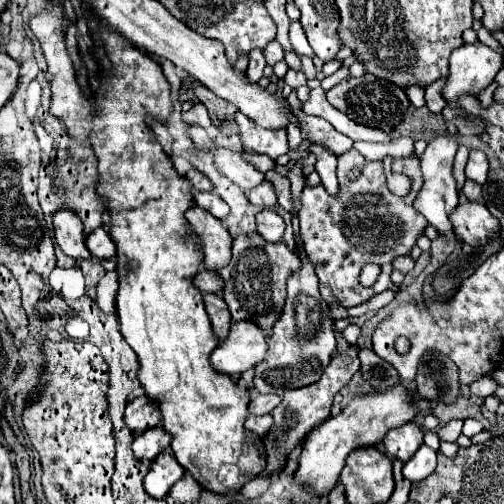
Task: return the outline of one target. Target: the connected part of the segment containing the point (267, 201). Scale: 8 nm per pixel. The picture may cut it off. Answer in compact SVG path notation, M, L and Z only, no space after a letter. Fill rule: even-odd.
M263 181L263 183L257 185L255 189L251 189L251 191L247 193L247 199L249 199L253 205L263 207L263 209L271 209L271 207L277 203L273 185L271 185L269 181Z

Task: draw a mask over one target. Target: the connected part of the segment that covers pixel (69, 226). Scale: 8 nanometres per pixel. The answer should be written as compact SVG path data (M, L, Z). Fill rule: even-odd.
M59 209L53 217L53 229L55 229L55 241L61 247L61 251L73 259L89 259L91 253L85 247L83 237L83 223L71 209Z

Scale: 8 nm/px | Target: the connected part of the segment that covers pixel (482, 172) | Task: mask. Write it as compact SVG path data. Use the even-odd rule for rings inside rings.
M471 151L471 153L469 153L467 167L465 167L467 179L471 179L471 181L475 181L475 183L485 183L487 171L489 171L489 165L487 165L485 153L483 153L483 151Z

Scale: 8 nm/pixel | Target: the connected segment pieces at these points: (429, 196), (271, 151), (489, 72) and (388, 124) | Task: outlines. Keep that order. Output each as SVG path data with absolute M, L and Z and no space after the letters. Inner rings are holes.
M437 137L431 141L421 155L421 175L423 175L423 187L419 189L413 207L441 233L441 235L451 235L453 227L449 221L451 211L459 205L459 189L453 177L453 159L457 153L457 141L453 137Z
M235 113L235 123L239 129L241 143L247 151L269 155L271 159L277 159L289 151L287 147L287 133L285 129L265 129L245 117L243 113Z
M483 43L463 45L449 57L449 75L443 85L443 99L449 107L459 107L459 97L479 95L501 69L503 57Z
M363 75L359 79L345 79L339 85L335 85L333 89L327 91L327 101L339 109L341 113L345 113L351 121L367 125L367 127L377 127L377 129L385 129L391 131L393 127L397 127L403 121L403 115L409 109L409 99L405 95L405 91L401 87L397 87L395 83L389 83L385 79L379 79L375 75Z

